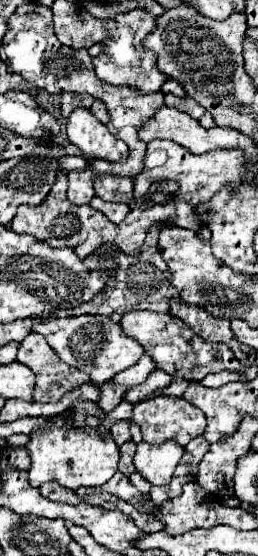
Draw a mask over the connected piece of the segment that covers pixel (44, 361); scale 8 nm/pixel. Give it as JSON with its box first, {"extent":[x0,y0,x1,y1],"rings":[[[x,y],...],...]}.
{"extent":[19,332,91,402],"rings":[[[31,332],[23,342],[21,342],[21,348],[19,348],[19,362],[27,364],[36,376],[35,382],[35,402],[57,402],[67,390],[71,388],[77,388],[79,384],[83,382],[91,382],[87,380],[87,376],[83,376],[83,372],[71,368],[69,364],[65,364],[63,360],[59,360],[59,356],[55,356],[55,352],[49,348],[49,344],[43,340],[43,336]]]}

